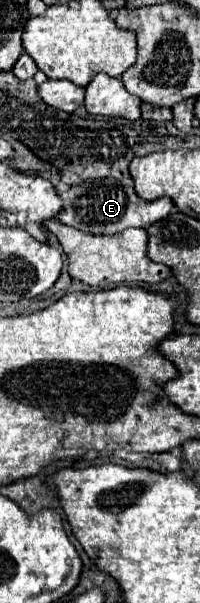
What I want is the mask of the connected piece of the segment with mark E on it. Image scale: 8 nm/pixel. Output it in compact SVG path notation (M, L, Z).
M112 177L72 185L68 191L60 191L58 195L64 205L62 211L56 215L56 219L68 227L74 227L90 235L114 235L122 233L128 227L146 227L150 223L164 219L172 209L172 201L168 197L156 201L144 201L136 195L134 187L122 185Z

